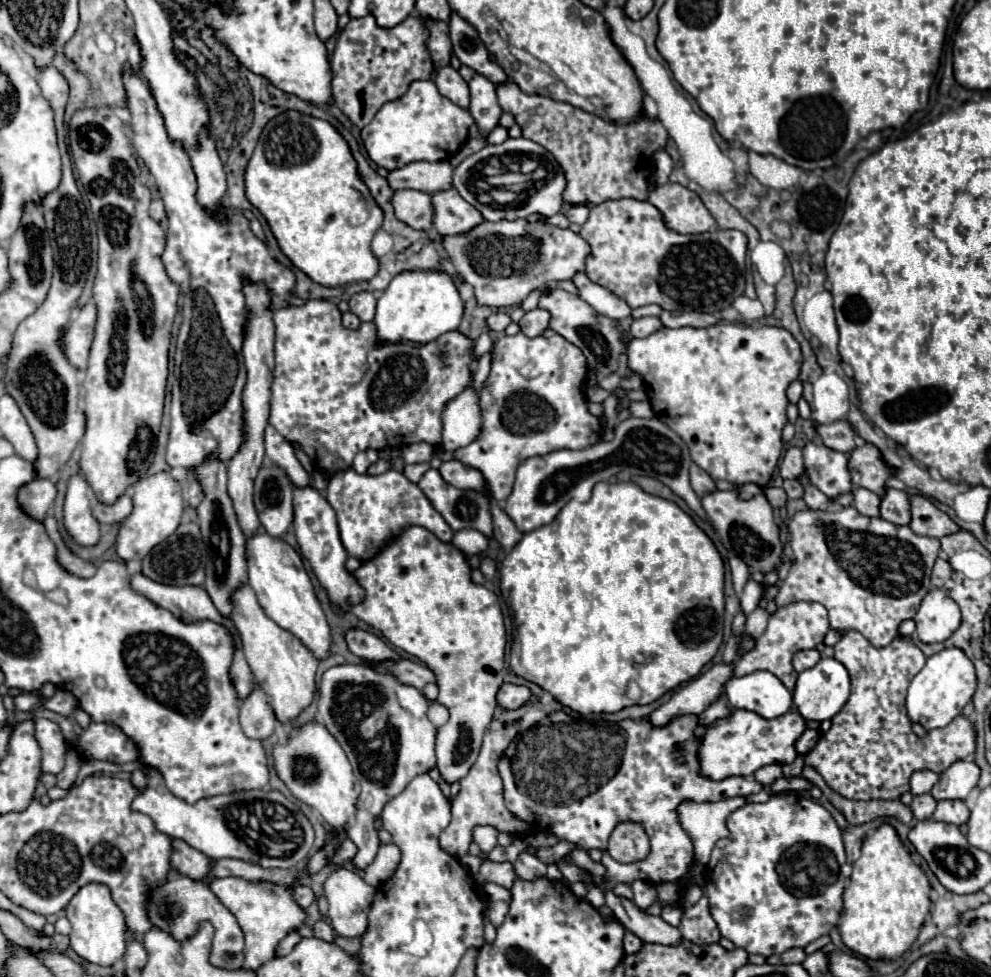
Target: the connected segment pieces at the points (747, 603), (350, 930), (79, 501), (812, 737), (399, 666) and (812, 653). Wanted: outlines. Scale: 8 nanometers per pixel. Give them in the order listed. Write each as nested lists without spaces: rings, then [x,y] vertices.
[[[748,580],[746,590],[744,590],[744,594],[740,596],[740,602],[742,602],[742,610],[744,610],[744,614],[750,614],[750,612],[758,606],[760,598],[762,598],[762,584],[758,584],[756,580]]]
[[[344,866],[330,872],[330,876],[324,882],[324,896],[328,900],[328,918],[332,928],[340,936],[362,936],[368,926],[368,910],[372,906],[372,898],[376,894],[376,888],[366,884],[354,870],[348,870]]]
[[[80,474],[70,478],[64,500],[64,526],[80,546],[96,546],[100,540],[100,524],[92,515],[97,501],[88,494],[88,482]]]
[[[806,730],[802,736],[800,736],[800,740],[796,742],[796,750],[800,752],[800,754],[806,754],[806,752],[810,752],[814,746],[816,746],[816,742],[822,738],[822,732],[820,730]]]
[[[402,658],[400,662],[384,662],[380,666],[382,666],[382,670],[388,670],[390,674],[394,674],[400,682],[414,686],[418,690],[422,690],[424,684],[428,684],[428,682],[436,682],[436,676],[428,666],[412,662],[412,660]]]
[[[802,650],[798,654],[794,654],[794,668],[796,672],[804,672],[806,668],[812,668],[816,662],[820,660],[820,652],[818,650]]]

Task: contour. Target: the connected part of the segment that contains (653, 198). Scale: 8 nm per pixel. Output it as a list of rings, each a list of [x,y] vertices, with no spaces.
[[[666,182],[650,188],[648,202],[664,214],[666,226],[680,234],[702,234],[718,228],[702,200],[686,186]]]

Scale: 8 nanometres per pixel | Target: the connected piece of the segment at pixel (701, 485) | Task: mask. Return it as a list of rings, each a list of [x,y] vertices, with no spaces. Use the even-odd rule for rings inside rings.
[[[692,464],[692,470],[690,470],[690,482],[692,482],[692,488],[696,490],[696,494],[700,494],[700,496],[716,492],[714,480],[712,480],[704,470],[700,470],[696,464]]]

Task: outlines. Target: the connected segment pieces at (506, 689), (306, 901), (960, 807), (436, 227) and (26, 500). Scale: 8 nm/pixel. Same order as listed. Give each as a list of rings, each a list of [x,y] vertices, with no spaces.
[[[502,684],[498,690],[498,704],[502,704],[508,710],[514,710],[530,700],[532,692],[528,686],[518,686],[518,684]]]
[[[296,886],[294,888],[294,900],[300,908],[308,908],[314,902],[314,892],[308,886]]]
[[[940,800],[934,820],[938,822],[948,822],[948,824],[964,824],[970,818],[970,810],[962,800]]]
[[[448,188],[442,190],[440,194],[434,194],[432,202],[434,202],[433,224],[427,231],[432,239],[435,235],[466,234],[484,222],[482,214],[472,204],[464,202],[464,198],[460,198],[456,188]]]
[[[36,478],[18,490],[20,508],[34,520],[44,520],[48,506],[56,498],[56,486],[50,480]]]

